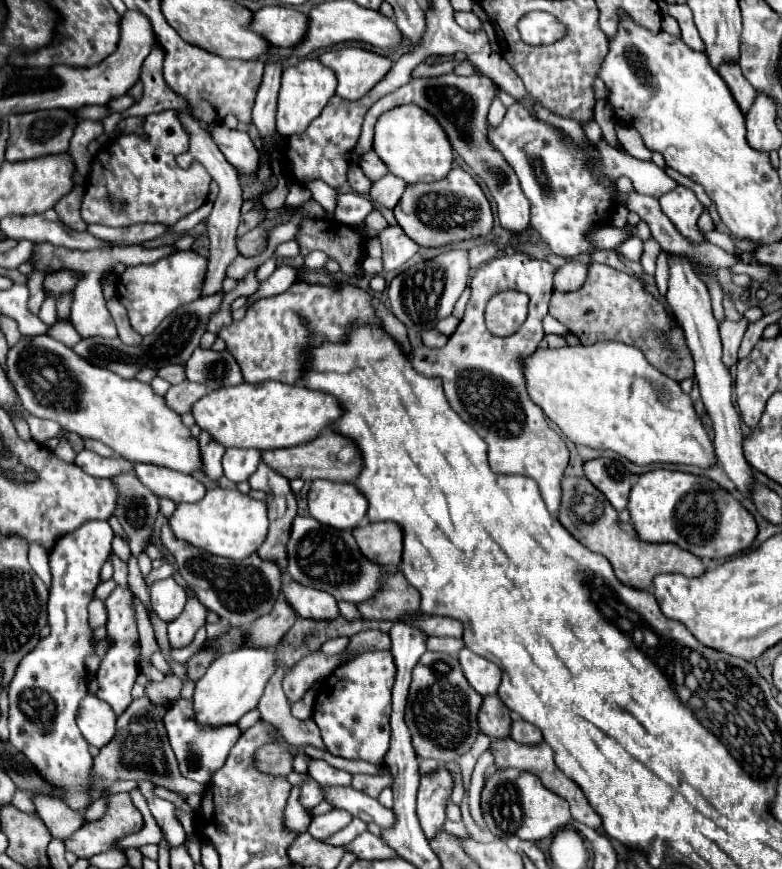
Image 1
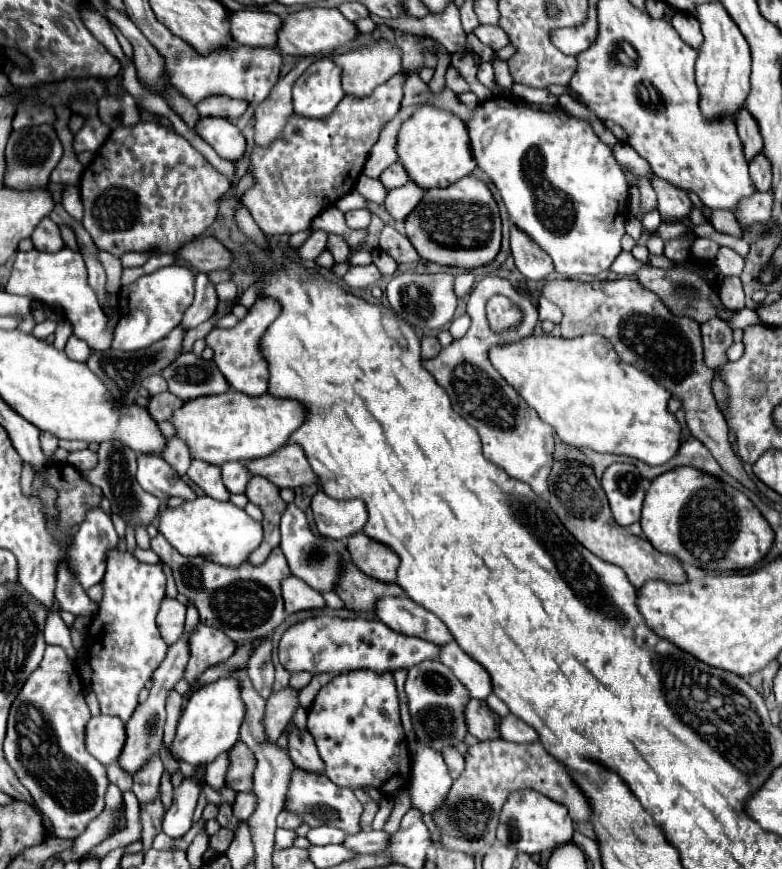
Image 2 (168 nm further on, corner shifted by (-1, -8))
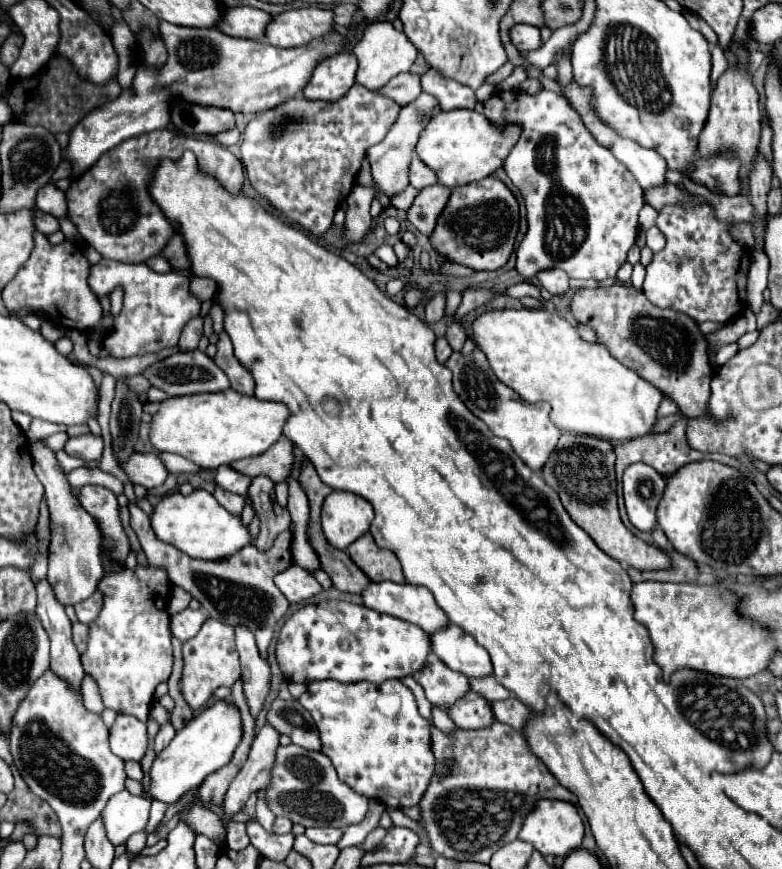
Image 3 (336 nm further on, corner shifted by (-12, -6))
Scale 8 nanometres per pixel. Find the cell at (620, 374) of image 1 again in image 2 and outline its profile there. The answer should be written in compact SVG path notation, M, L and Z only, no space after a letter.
M531 334L513 344L491 346L489 360L565 444L631 456L649 466L665 464L681 444L681 426L667 412L671 394L649 374L617 358L611 342L599 334L573 340Z

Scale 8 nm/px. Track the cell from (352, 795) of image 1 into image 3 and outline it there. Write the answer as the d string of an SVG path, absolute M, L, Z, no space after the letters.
M296 744L280 746L276 754L276 764L272 768L272 782L268 786L270 808L276 816L286 816L294 824L302 826L332 826L344 828L364 820L368 812L368 798L354 792L344 784L330 758L322 752L310 752Z

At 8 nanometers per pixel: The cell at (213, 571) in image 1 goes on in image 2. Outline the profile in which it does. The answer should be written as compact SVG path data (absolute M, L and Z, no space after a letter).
M161 534L151 538L151 550L159 556L163 564L171 568L179 594L187 596L195 604L201 622L223 630L235 644L267 638L283 622L285 610L283 598L279 594L279 582L287 578L291 572L287 570L287 562L279 546L273 548L269 558L259 566L253 566L249 562L243 562L239 566L223 566L209 562L201 556L189 558L171 548Z

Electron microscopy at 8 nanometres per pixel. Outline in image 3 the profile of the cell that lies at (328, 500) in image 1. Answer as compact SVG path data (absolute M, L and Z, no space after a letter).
M332 492L324 500L322 530L330 544L346 550L356 538L368 532L374 520L374 508L358 494Z

